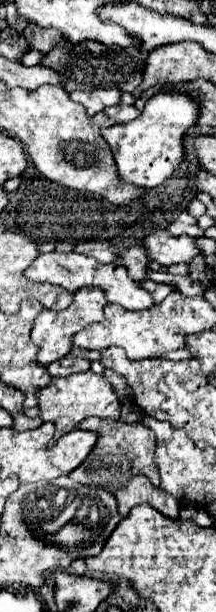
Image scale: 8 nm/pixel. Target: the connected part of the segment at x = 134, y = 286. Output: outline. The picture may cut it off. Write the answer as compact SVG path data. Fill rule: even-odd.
M59 251L41 253L37 257L37 261L33 261L33 265L25 271L25 277L29 277L31 281L59 285L71 293L75 293L83 287L101 287L107 293L109 303L121 303L129 311L143 311L143 309L149 309L155 305L153 295L149 291L145 291L137 281L133 281L121 263L105 265L93 257L79 255L79 253L59 253Z

